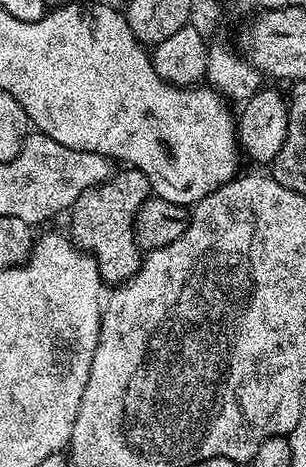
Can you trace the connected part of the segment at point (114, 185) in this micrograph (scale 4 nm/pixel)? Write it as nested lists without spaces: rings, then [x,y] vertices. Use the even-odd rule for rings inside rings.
[[[124,168],[107,182],[86,189],[70,209],[71,237],[96,259],[105,283],[119,286],[136,276],[143,264],[143,251],[136,241],[136,218],[141,206],[152,194],[149,180],[141,171]]]

